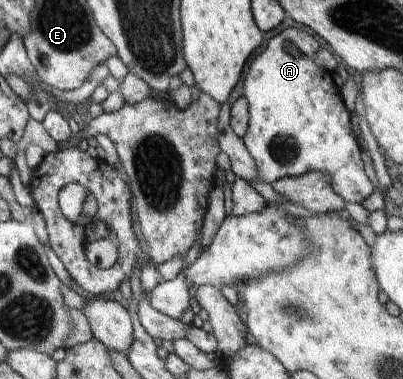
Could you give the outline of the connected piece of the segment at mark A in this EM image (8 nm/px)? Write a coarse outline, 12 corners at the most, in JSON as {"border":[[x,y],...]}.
{"border":[[284,29],[244,77],[243,142],[260,181],[323,171],[342,199],[374,193],[350,112]]}

